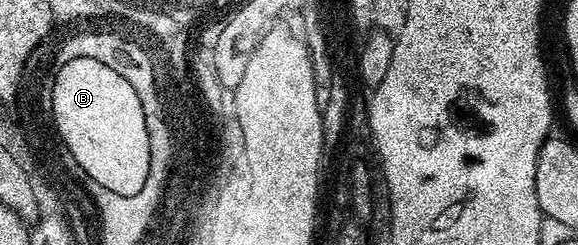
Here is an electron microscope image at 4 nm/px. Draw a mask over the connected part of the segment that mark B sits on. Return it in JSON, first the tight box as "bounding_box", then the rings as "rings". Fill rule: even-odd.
{"bounding_box":[56,61,146,193],"rings":[[[74,61],[74,65],[66,65],[62,72],[62,77],[58,77],[56,90],[57,120],[64,135],[64,140],[70,142],[70,147],[74,150],[76,163],[84,169],[86,173],[94,173],[98,181],[103,185],[110,185],[110,189],[118,189],[118,193],[134,193],[138,185],[142,185],[142,177],[146,177],[146,129],[142,129],[142,113],[138,113],[138,101],[134,101],[134,93],[130,93],[130,85],[126,81],[118,81],[110,69],[102,69],[102,65],[94,65],[94,61]]]}

